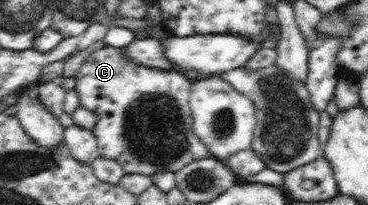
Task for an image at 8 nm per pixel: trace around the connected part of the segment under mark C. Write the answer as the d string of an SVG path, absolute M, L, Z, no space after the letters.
M105 45L92 52L75 75L75 90L79 94L80 107L98 114L98 122L92 128L98 143L100 157L115 160L126 173L155 175L157 172L175 173L192 161L208 157L208 147L198 139L192 129L192 116L188 106L193 80L178 71L167 71L134 63L124 55L126 47Z

